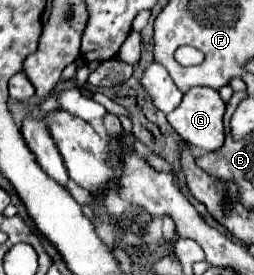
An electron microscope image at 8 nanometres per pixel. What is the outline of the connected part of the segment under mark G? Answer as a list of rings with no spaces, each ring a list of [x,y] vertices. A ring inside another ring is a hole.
[[[196,86],[192,90],[188,90],[180,102],[180,106],[176,110],[172,110],[168,114],[168,122],[172,124],[172,128],[192,146],[198,146],[206,152],[218,150],[224,144],[224,102],[218,94],[218,90],[208,88],[208,86]]]

